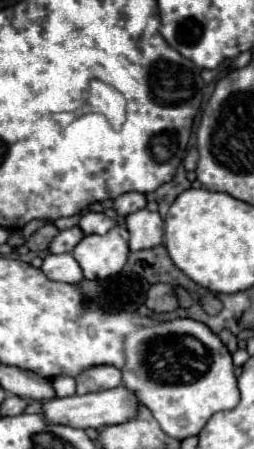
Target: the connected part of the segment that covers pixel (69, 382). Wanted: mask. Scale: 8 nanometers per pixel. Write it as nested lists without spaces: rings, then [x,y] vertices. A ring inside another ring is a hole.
[[[54,377],[52,385],[54,385],[58,397],[70,397],[76,393],[76,383],[72,377]]]

